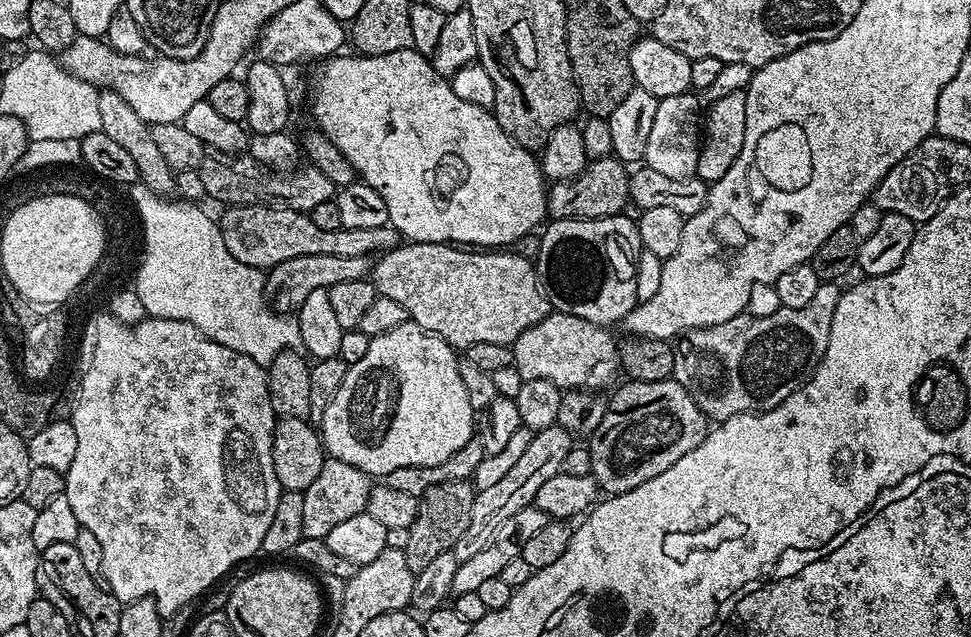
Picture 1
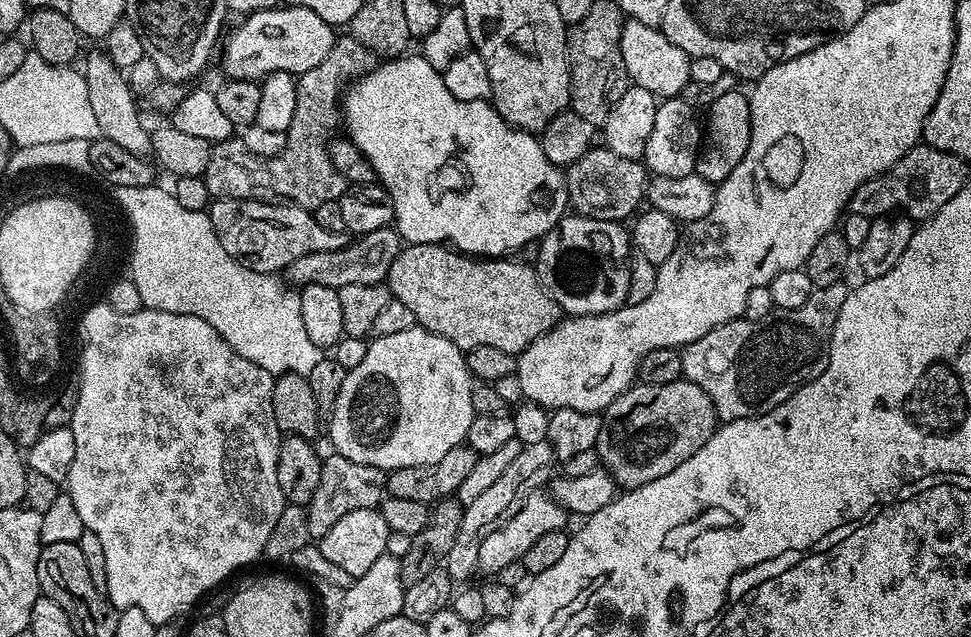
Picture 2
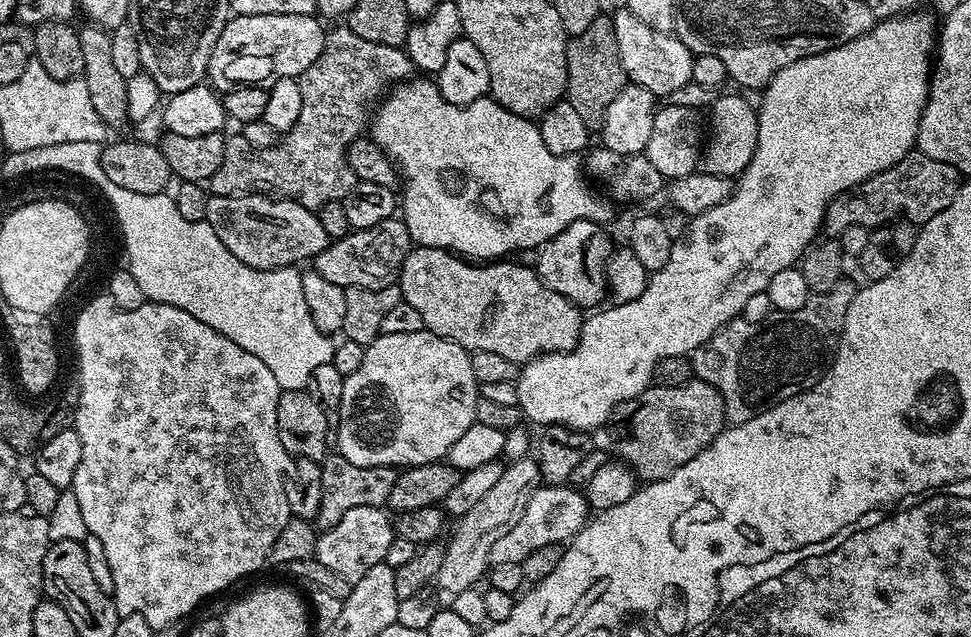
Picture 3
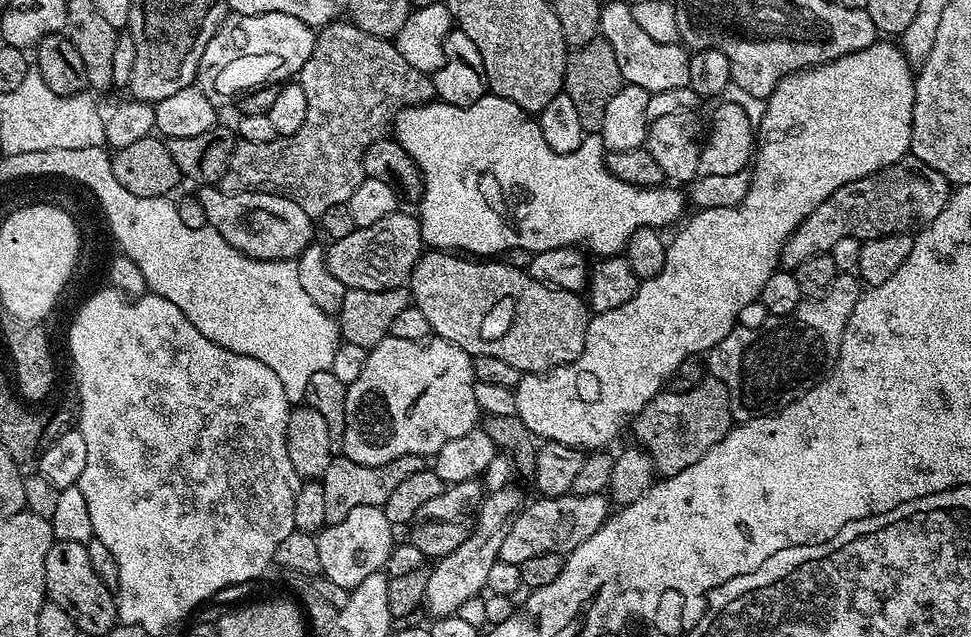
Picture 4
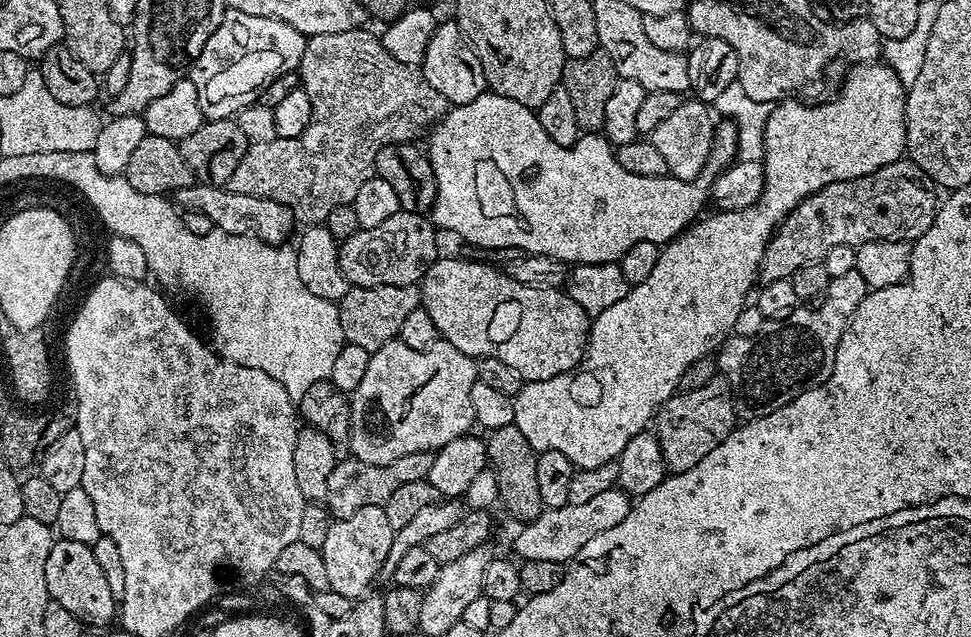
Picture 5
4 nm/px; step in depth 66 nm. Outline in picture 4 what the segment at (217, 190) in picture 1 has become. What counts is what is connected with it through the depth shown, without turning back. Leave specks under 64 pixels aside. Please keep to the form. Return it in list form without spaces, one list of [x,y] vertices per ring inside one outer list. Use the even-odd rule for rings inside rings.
[[[351,22],[325,24],[316,32],[314,50],[298,74],[298,82],[306,94],[306,122],[292,136],[277,139],[276,148],[271,143],[255,144],[240,142],[235,145],[232,159],[222,180],[229,192],[267,192],[275,190],[289,196],[306,214],[319,218],[323,212],[339,204],[347,205],[350,194],[366,178],[364,155],[374,141],[389,131],[401,108],[423,104],[436,96],[436,88],[425,73],[414,70],[402,58],[391,39],[383,40],[374,34],[366,34]]]

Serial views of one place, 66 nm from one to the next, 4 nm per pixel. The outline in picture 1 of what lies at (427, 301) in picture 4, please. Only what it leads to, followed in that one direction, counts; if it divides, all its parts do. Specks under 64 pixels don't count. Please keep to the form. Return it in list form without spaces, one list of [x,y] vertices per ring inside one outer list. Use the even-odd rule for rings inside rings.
[[[404,242],[375,261],[370,279],[379,295],[399,302],[408,311],[411,323],[441,336],[456,350],[466,350],[478,342],[511,346],[527,328],[542,322],[550,311],[548,298],[536,275],[535,263],[517,256],[512,250],[465,250],[451,244]]]

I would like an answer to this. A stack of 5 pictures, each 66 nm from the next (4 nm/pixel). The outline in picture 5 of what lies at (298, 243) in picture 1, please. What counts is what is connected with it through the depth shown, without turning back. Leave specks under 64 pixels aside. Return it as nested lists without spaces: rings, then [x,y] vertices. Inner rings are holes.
[[[193,182],[189,188],[179,188],[174,194],[174,200],[181,209],[201,212],[210,218],[210,222],[222,232],[252,236],[267,244],[283,244],[292,232],[294,217],[292,209],[277,200],[250,194],[234,194],[227,187],[216,187],[213,184]]]

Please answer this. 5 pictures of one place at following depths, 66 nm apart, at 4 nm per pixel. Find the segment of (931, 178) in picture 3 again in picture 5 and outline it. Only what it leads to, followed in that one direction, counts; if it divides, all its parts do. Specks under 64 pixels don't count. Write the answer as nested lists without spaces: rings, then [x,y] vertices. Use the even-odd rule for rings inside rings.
[[[907,158],[898,159],[881,168],[873,168],[865,176],[853,180],[827,184],[822,190],[810,194],[793,212],[788,213],[772,233],[760,258],[759,279],[764,284],[787,280],[792,277],[794,270],[823,261],[824,253],[832,246],[859,246],[875,240],[916,241],[922,234],[926,234],[926,230],[930,230],[938,211],[938,199],[936,200],[931,187],[933,185],[922,169]]]

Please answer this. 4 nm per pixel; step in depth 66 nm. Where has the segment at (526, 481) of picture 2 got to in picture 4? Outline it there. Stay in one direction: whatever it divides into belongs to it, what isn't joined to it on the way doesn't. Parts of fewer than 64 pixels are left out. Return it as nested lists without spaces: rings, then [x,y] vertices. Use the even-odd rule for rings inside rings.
[[[509,486],[485,495],[483,502],[480,503],[480,511],[474,516],[476,528],[474,524],[474,531],[469,533],[468,540],[462,542],[462,546],[458,546],[458,550],[441,556],[431,565],[423,603],[423,607],[428,608],[429,617],[443,618],[457,615],[462,602],[466,602],[466,598],[474,598],[485,591],[486,578],[490,575],[490,566],[496,564],[497,557],[495,555],[480,556],[480,552],[486,551],[488,543],[503,528],[505,531],[509,527],[510,521],[521,511],[521,508],[520,492],[516,486]]]

